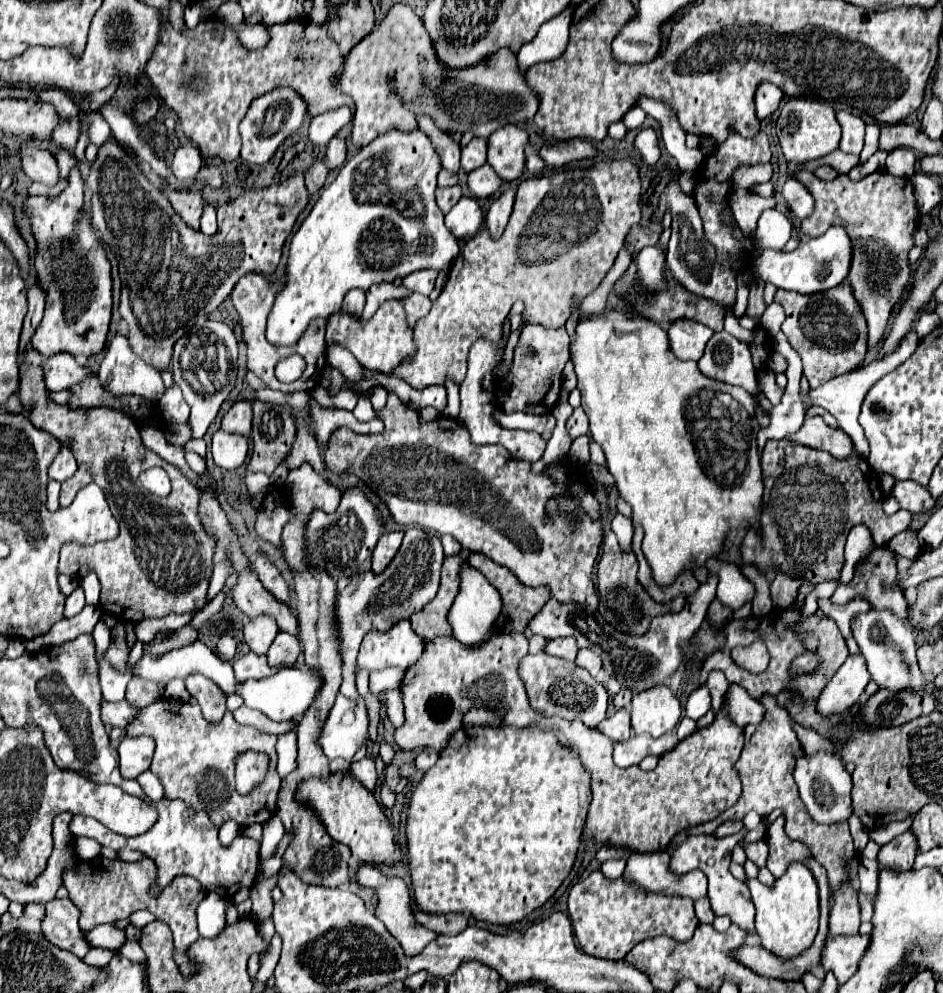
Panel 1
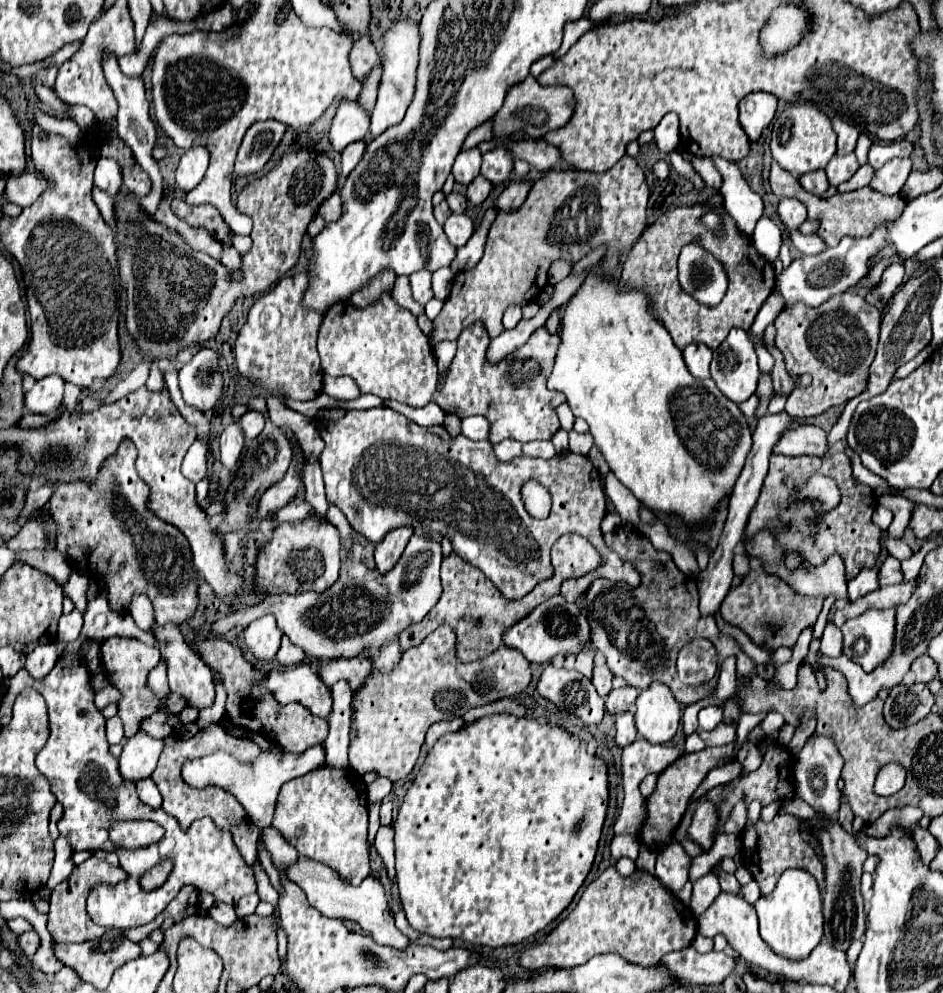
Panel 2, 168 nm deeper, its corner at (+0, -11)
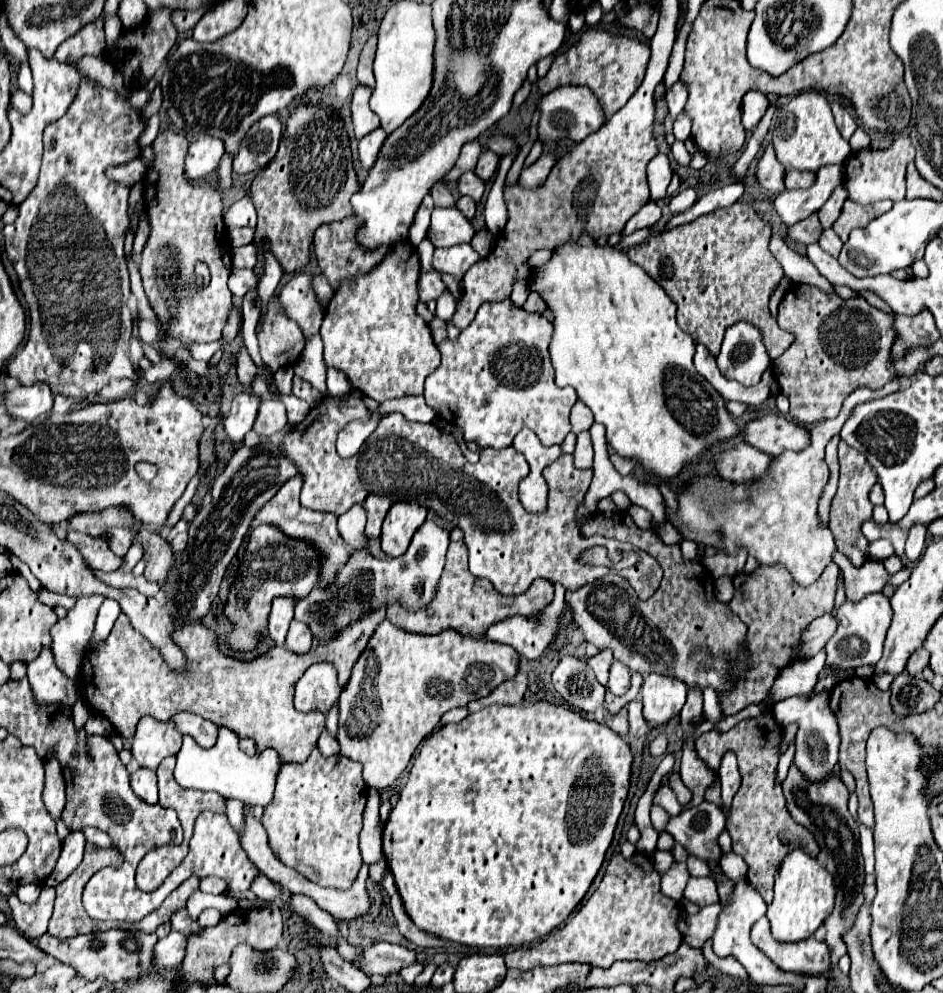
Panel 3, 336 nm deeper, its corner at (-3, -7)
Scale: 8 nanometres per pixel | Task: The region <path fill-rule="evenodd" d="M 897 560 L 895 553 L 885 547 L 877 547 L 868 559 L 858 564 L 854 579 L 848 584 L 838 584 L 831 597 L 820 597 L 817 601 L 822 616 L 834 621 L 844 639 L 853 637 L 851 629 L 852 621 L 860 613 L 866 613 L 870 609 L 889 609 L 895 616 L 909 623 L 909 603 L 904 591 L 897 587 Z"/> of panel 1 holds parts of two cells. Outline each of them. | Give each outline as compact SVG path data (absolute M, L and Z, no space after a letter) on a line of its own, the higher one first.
M877 547L871 553L868 559L858 564L854 579L848 584L838 584L835 592L828 599L834 604L844 605L853 597L863 597L867 600L871 609L889 609L889 612L895 613L895 616L909 623L909 603L906 600L904 591L897 587L897 560L895 553L885 547Z
M820 597L818 600L822 616L834 621L844 639L853 637L851 629L852 621L860 613L866 613L871 609L871 605L863 597L853 597L847 604L834 604L827 597Z

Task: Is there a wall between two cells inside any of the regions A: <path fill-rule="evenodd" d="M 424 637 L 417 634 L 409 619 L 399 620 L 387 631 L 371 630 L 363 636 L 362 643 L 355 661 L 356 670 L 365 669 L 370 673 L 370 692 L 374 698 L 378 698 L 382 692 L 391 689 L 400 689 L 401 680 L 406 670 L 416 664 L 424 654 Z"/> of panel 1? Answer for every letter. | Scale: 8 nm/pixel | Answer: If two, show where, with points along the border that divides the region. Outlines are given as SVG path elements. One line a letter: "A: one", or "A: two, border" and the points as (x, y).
A: two, border (404, 671), (397, 666), (388, 666), (369, 672)

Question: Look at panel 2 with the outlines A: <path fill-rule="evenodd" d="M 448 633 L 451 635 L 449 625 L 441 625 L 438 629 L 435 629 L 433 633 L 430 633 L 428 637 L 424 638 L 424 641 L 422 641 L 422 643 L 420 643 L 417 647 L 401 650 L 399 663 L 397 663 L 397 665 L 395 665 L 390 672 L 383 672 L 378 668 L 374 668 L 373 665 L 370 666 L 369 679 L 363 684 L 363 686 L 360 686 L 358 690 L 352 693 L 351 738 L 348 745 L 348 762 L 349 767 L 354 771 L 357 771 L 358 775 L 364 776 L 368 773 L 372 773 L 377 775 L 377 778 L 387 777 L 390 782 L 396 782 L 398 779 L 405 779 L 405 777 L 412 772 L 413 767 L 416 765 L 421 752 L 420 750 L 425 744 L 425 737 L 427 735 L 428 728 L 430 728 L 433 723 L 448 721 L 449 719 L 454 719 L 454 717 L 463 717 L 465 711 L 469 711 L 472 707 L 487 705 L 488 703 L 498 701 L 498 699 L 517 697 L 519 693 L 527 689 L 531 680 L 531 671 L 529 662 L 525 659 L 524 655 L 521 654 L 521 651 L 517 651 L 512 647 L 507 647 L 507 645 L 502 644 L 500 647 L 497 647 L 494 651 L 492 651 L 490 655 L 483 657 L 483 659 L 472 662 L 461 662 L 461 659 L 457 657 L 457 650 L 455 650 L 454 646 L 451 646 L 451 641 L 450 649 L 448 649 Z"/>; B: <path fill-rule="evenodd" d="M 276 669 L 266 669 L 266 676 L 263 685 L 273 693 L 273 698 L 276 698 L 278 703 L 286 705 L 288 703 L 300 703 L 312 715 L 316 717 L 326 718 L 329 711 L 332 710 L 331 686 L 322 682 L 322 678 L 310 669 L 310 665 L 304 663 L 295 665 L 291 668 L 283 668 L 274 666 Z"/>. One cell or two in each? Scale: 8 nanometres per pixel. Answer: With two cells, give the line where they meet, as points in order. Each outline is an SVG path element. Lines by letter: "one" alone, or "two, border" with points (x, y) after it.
A: one
B: one

